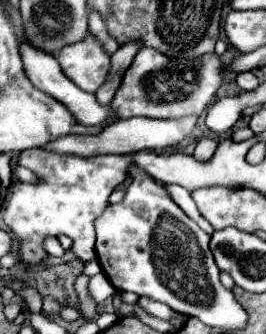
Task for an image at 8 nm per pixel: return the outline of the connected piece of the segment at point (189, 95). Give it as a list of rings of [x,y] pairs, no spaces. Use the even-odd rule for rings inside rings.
[[[144,46],[128,68],[128,74],[124,74],[124,82],[110,106],[120,118],[180,118],[184,114],[202,114],[222,86],[222,76],[224,64],[216,54],[204,54],[190,60],[170,60],[162,52]]]

